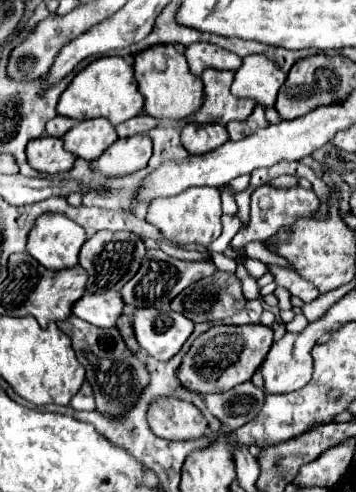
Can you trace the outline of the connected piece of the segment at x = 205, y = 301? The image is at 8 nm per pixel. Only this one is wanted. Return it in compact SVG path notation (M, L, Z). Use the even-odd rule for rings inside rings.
M217 270L213 276L195 282L187 290L183 290L183 294L175 296L171 300L171 308L175 312L181 312L183 316L187 316L193 322L215 322L215 320L223 320L223 318L233 316L235 312L239 312L245 306L245 302L247 300L241 290L241 280L235 276L235 272Z

